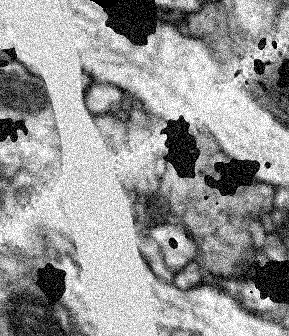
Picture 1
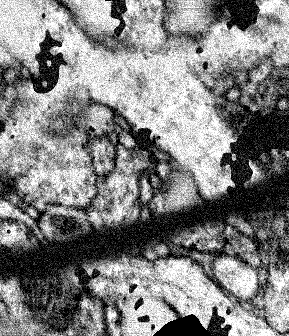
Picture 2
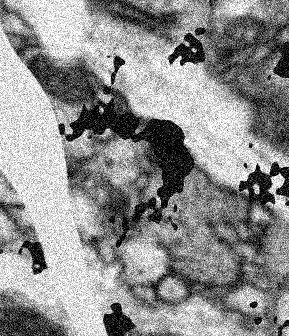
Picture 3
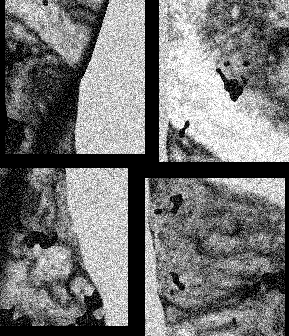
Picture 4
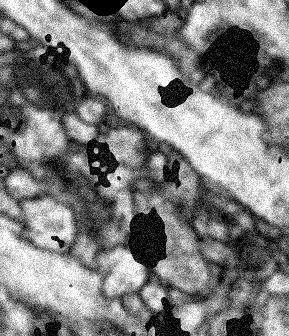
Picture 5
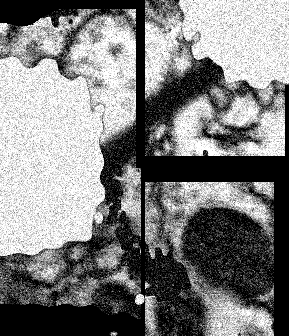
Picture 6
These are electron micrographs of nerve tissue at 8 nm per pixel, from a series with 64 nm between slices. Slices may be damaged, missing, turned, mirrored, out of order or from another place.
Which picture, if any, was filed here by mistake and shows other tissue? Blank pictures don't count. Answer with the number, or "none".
6

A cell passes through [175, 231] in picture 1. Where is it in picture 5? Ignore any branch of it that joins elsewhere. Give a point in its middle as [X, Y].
[125, 272]

